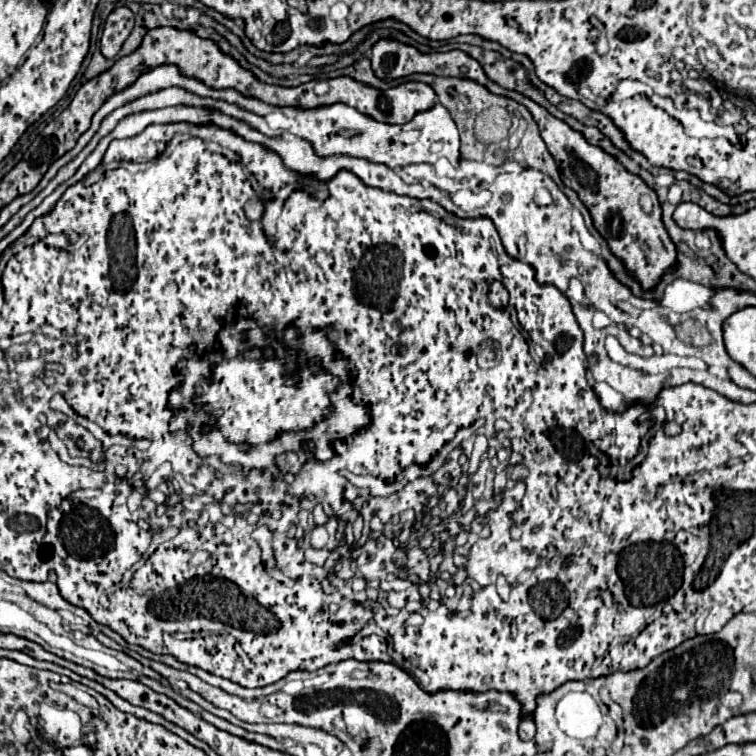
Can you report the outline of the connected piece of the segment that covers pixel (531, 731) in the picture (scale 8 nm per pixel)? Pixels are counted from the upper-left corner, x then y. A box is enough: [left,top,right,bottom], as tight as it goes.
[519,712,535,740]

